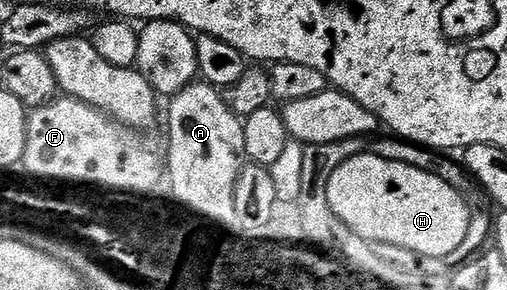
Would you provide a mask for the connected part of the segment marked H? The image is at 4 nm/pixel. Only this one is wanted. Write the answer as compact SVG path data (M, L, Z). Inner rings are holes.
M380 153L372 154L350 157L334 169L325 189L329 209L370 245L385 243L419 258L447 260L448 255L454 254L468 239L468 230L472 227L469 200L463 199L450 184L434 173L402 161L386 160Z

